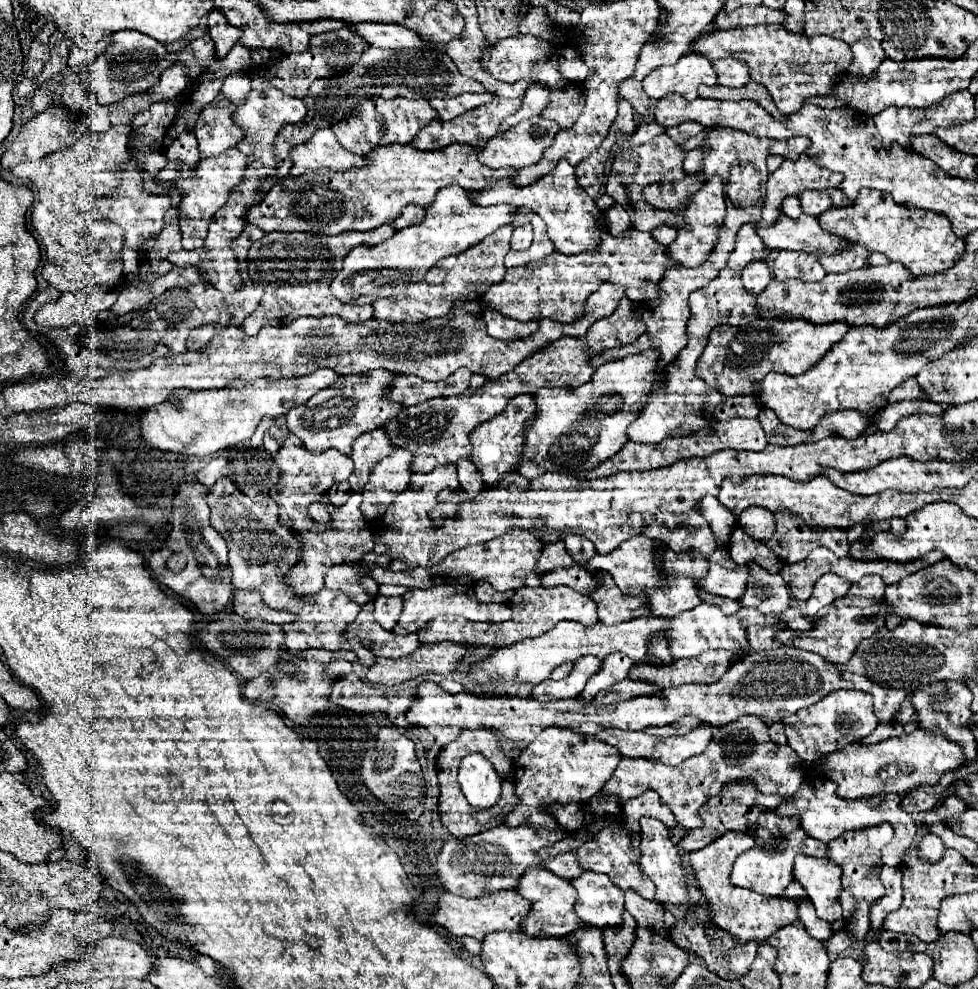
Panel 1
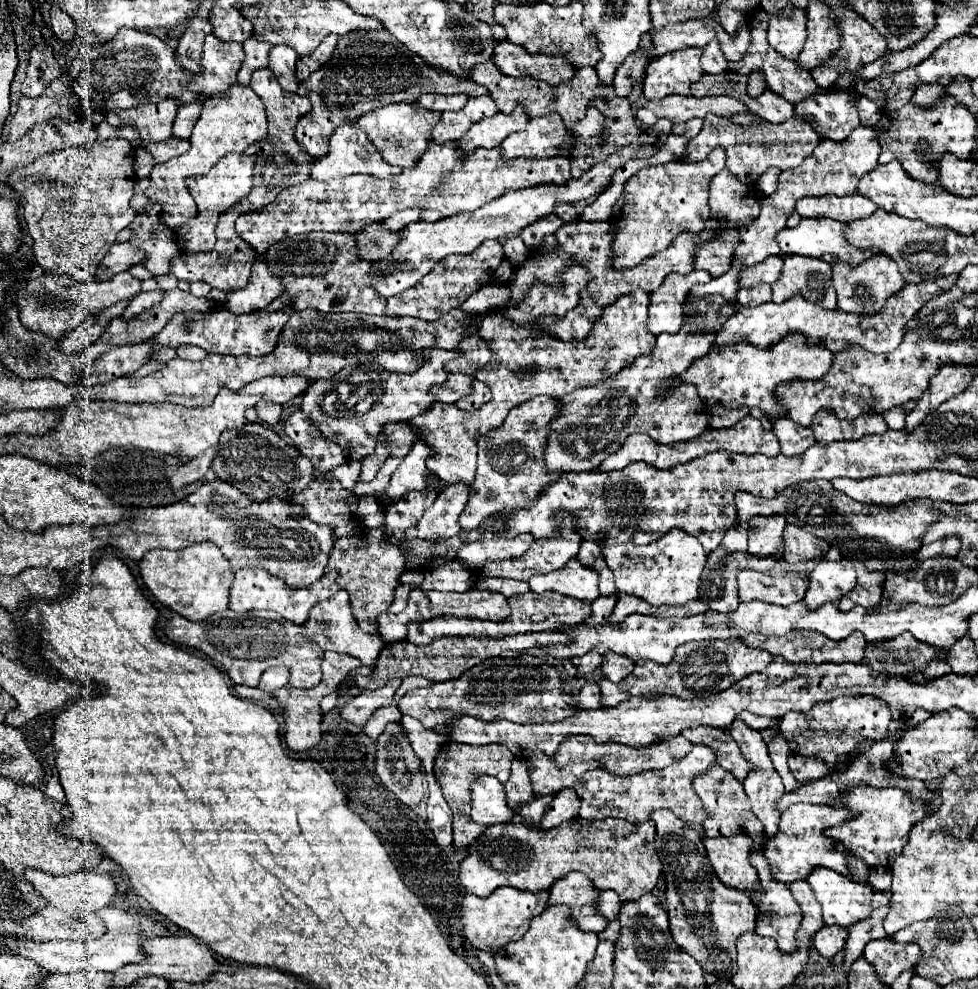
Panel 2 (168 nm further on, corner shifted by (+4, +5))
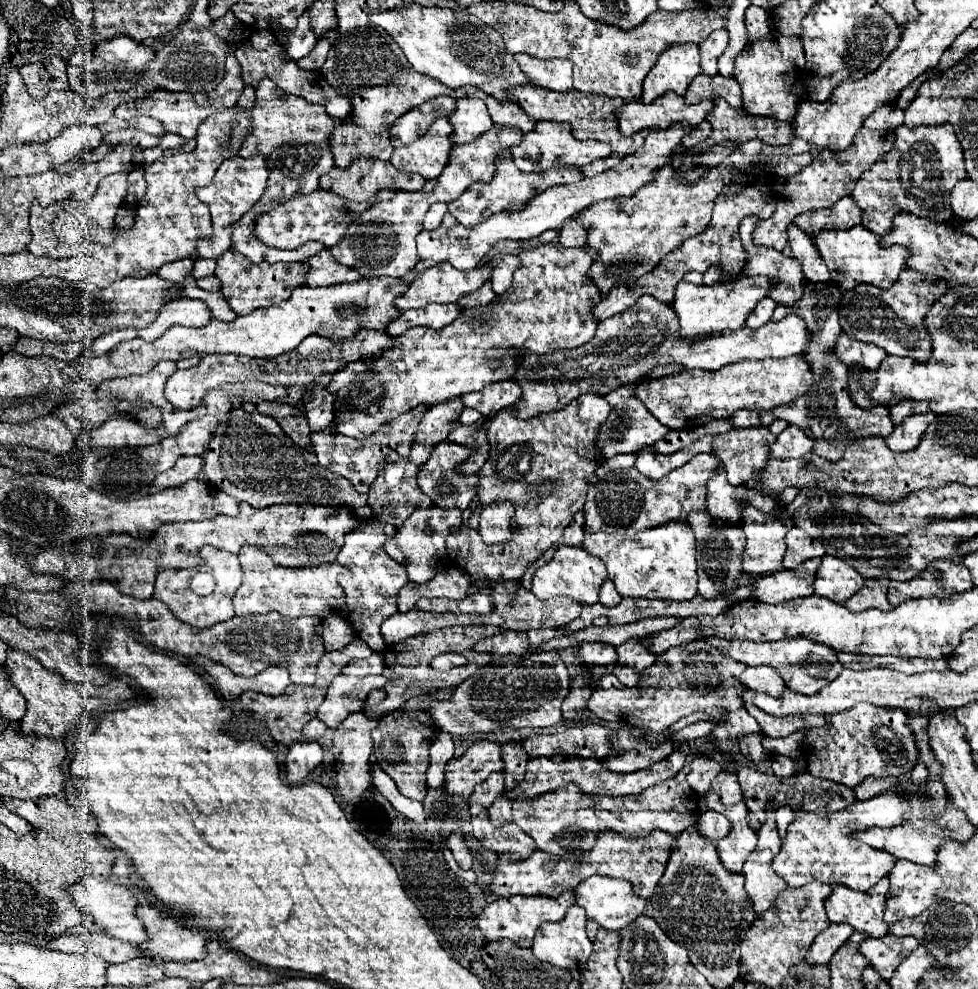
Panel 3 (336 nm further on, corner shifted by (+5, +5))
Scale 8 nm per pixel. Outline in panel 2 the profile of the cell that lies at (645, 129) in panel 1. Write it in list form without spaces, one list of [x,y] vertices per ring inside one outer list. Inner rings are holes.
[[[659,119],[657,125],[653,125],[647,131],[643,131],[633,145],[617,149],[605,161],[595,163],[579,179],[569,179],[567,185],[535,185],[535,187],[527,187],[527,189],[505,193],[505,195],[493,199],[491,203],[479,207],[475,213],[457,213],[453,217],[445,217],[445,219],[439,219],[435,223],[425,223],[425,221],[409,223],[407,227],[403,227],[399,231],[399,243],[393,249],[395,259],[381,259],[381,261],[373,263],[373,267],[369,271],[369,277],[373,279],[371,287],[381,297],[399,295],[405,289],[413,287],[417,281],[421,281],[443,257],[447,257],[451,253],[467,255],[475,247],[479,247],[485,239],[507,237],[507,235],[527,227],[529,223],[533,223],[533,221],[553,213],[553,207],[559,201],[563,201],[563,203],[579,203],[581,199],[589,199],[589,197],[601,193],[609,185],[609,179],[611,179],[613,171],[617,167],[621,167],[625,161],[637,159],[637,157],[651,157],[651,155],[655,155],[657,149],[667,141],[667,135],[671,133],[671,125],[673,125],[671,121]]]

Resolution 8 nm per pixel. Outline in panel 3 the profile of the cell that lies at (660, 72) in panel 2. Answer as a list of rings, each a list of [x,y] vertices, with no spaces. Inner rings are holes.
[[[676,43],[660,53],[644,79],[642,101],[652,103],[668,91],[684,95],[690,81],[700,73],[700,49],[694,43]]]

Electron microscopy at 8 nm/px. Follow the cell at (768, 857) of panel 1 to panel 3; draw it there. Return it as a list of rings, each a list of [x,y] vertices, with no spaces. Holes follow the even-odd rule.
[[[900,785],[898,791],[876,795],[868,801],[858,801],[858,805],[850,805],[842,813],[834,813],[834,817],[818,817],[818,813],[806,813],[806,817],[798,817],[788,827],[788,835],[782,843],[782,851],[774,859],[774,871],[790,885],[802,887],[812,881],[820,881],[826,885],[844,885],[852,891],[868,891],[882,877],[890,875],[896,859],[880,849],[874,849],[866,843],[854,841],[854,831],[866,831],[870,827],[894,827],[910,821],[908,805],[904,803],[908,791]]]

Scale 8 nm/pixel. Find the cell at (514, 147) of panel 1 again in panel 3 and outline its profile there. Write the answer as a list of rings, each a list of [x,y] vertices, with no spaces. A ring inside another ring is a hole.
[[[540,121],[538,127],[534,131],[526,133],[522,143],[512,149],[512,159],[514,159],[516,167],[522,171],[530,171],[530,173],[540,173],[540,171],[548,171],[548,169],[556,169],[556,167],[564,167],[564,165],[584,167],[596,159],[610,157],[610,155],[612,155],[612,147],[608,143],[578,141],[572,135],[572,127],[568,123],[556,123],[556,121],[546,121],[546,125]]]

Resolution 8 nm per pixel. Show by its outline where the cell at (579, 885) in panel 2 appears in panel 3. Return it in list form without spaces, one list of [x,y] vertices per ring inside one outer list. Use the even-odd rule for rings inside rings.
[[[588,877],[586,881],[582,881],[582,885],[578,885],[578,889],[574,893],[576,893],[576,903],[586,909],[588,919],[596,921],[600,927],[604,927],[608,931],[620,931],[620,929],[628,927],[636,917],[640,917],[644,913],[644,907],[646,907],[646,899],[638,897],[634,893],[632,883],[624,881],[624,879]]]

